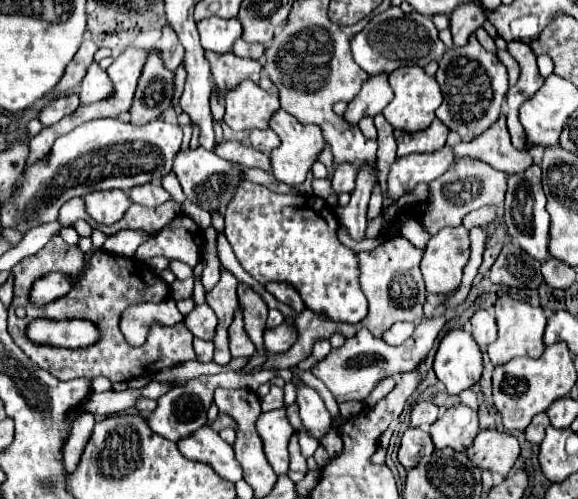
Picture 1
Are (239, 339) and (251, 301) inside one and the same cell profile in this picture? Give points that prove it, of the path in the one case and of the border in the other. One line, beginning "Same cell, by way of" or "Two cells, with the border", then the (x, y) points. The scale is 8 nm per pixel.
Two cells, with the border (240, 307), (244, 308), (244, 327), (247, 331), (247, 334), (249, 335), (249, 338), (251, 338), (253, 344), (256, 346), (256, 350)

